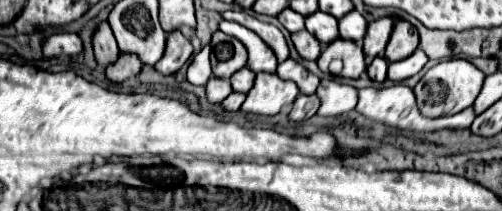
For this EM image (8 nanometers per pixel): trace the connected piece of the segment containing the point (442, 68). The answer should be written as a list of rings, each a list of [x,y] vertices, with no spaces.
[[[463,58],[443,60],[431,70],[427,70],[427,74],[417,82],[415,86],[417,106],[421,114],[427,118],[441,118],[441,116],[457,114],[465,110],[467,106],[473,106],[475,96],[479,94],[483,86],[483,80],[485,80],[485,74],[477,66],[473,66],[469,60],[463,60]]]

